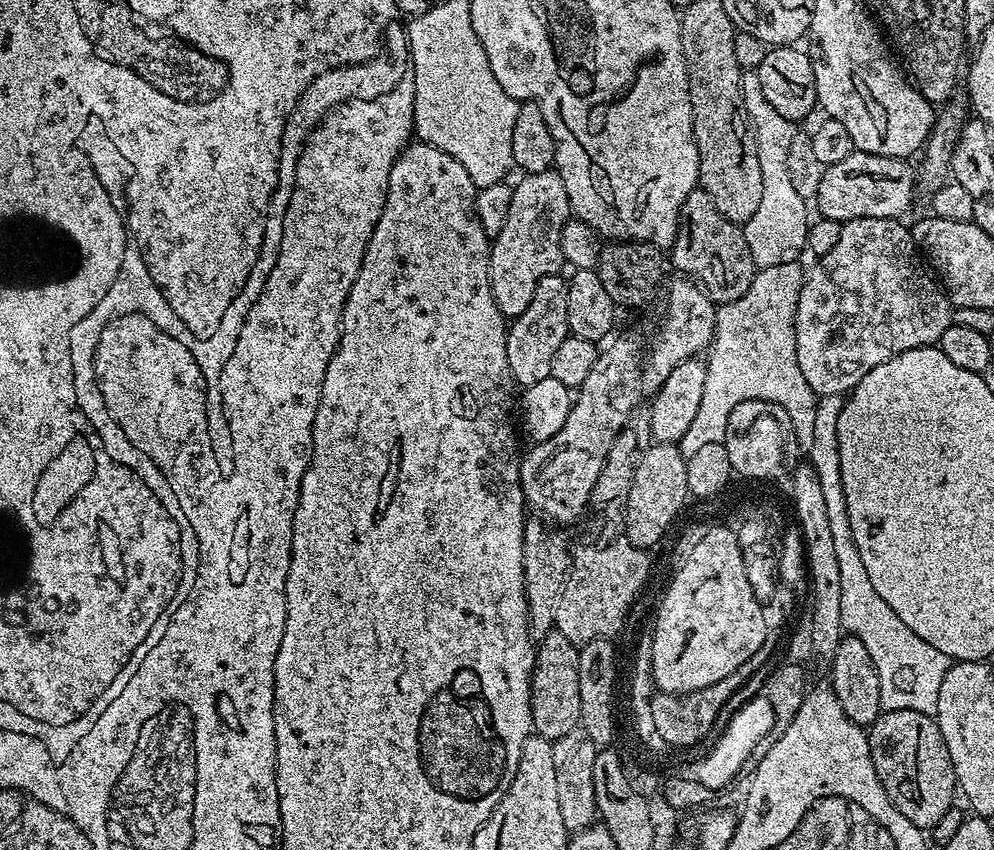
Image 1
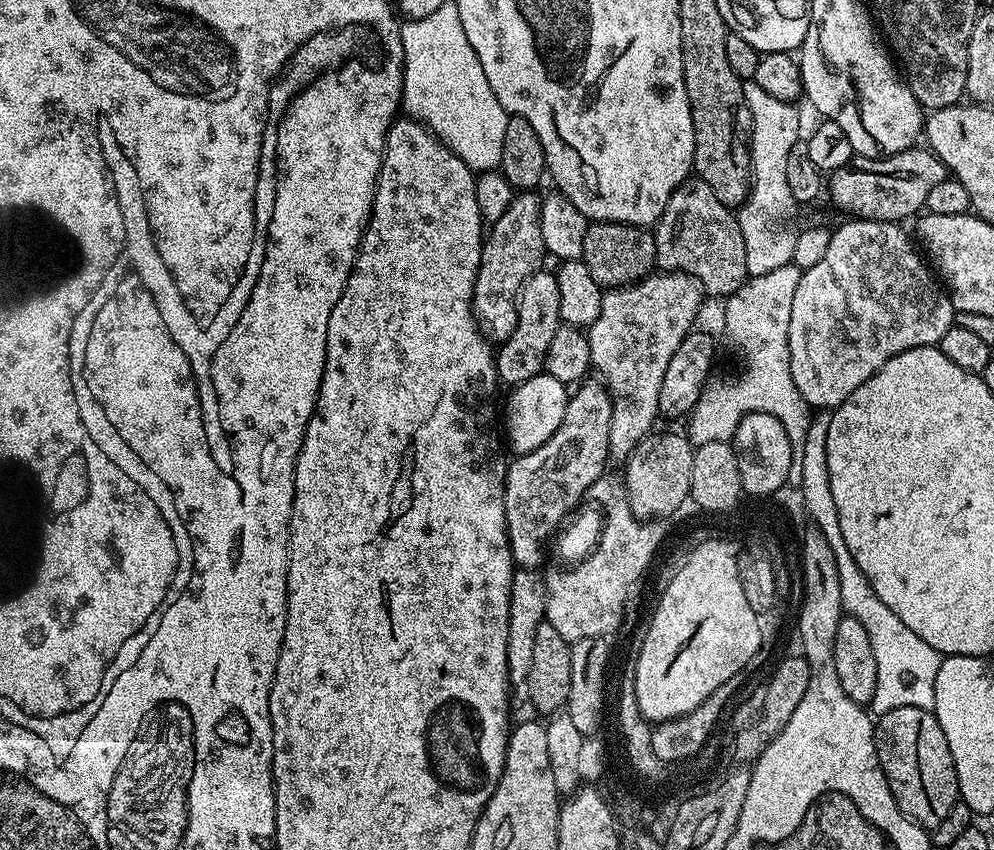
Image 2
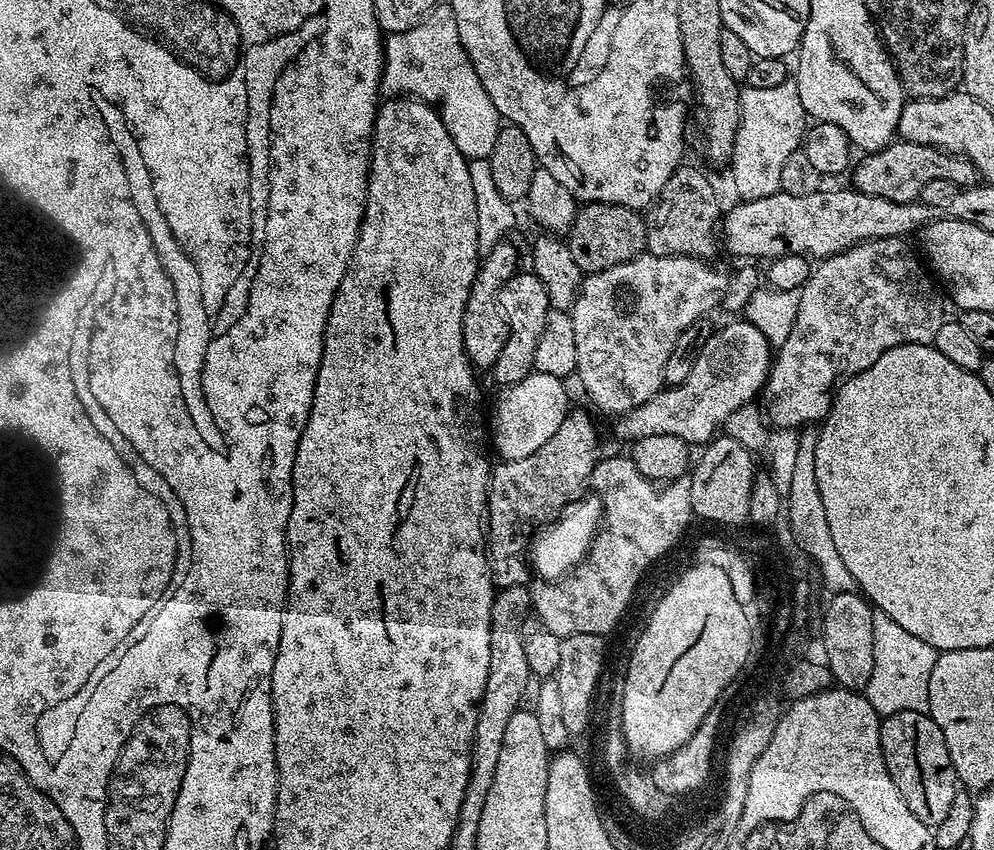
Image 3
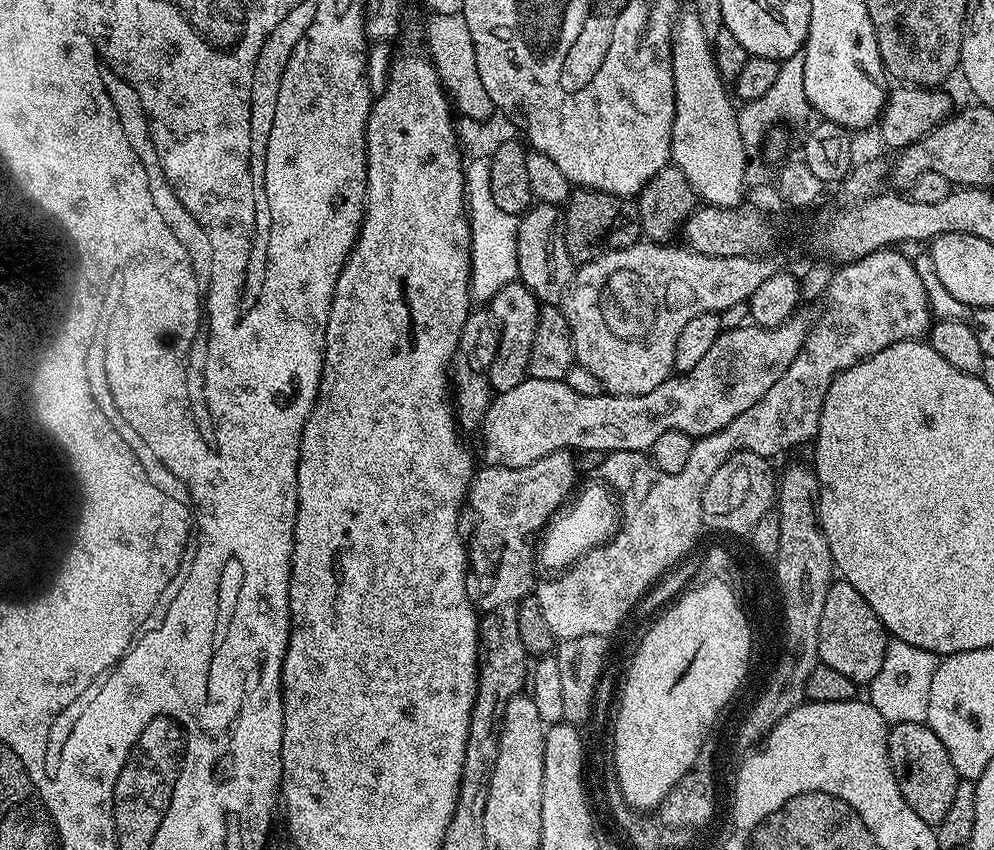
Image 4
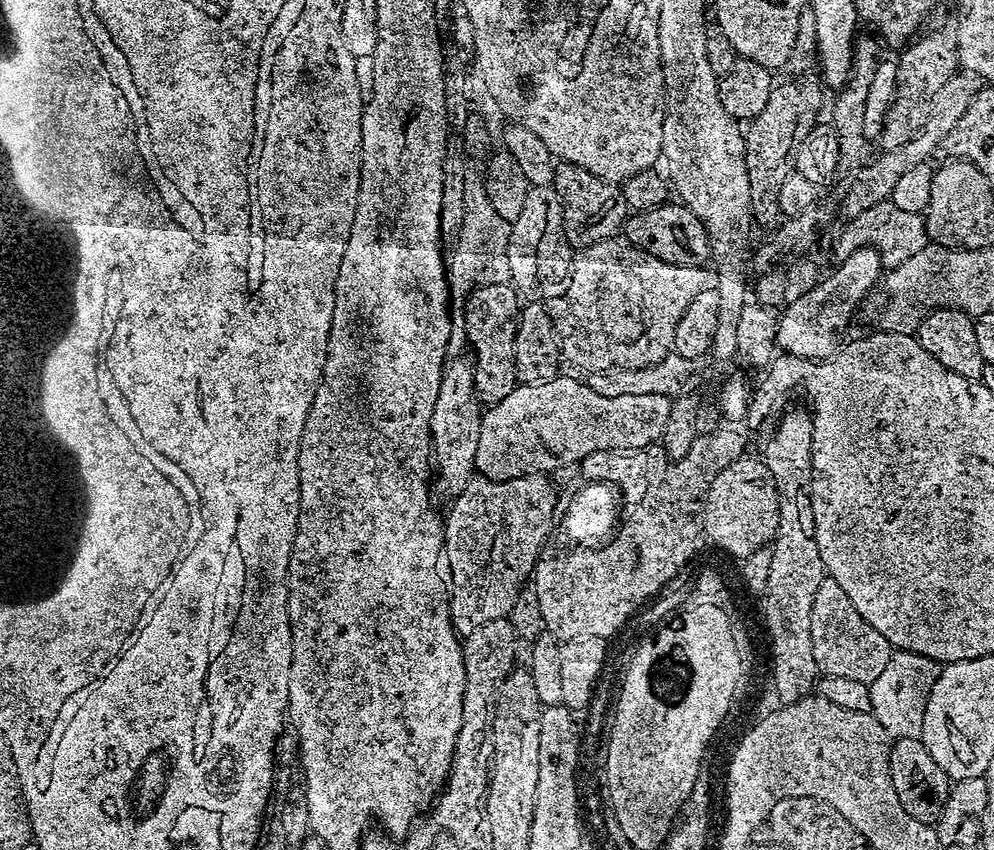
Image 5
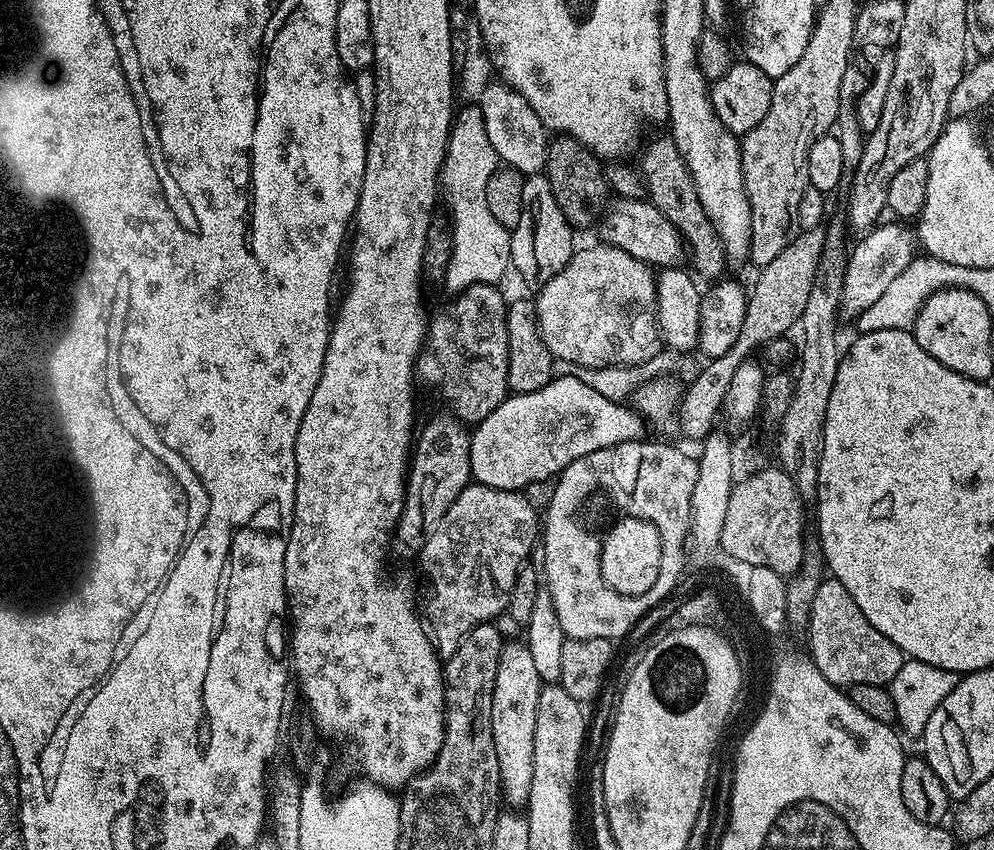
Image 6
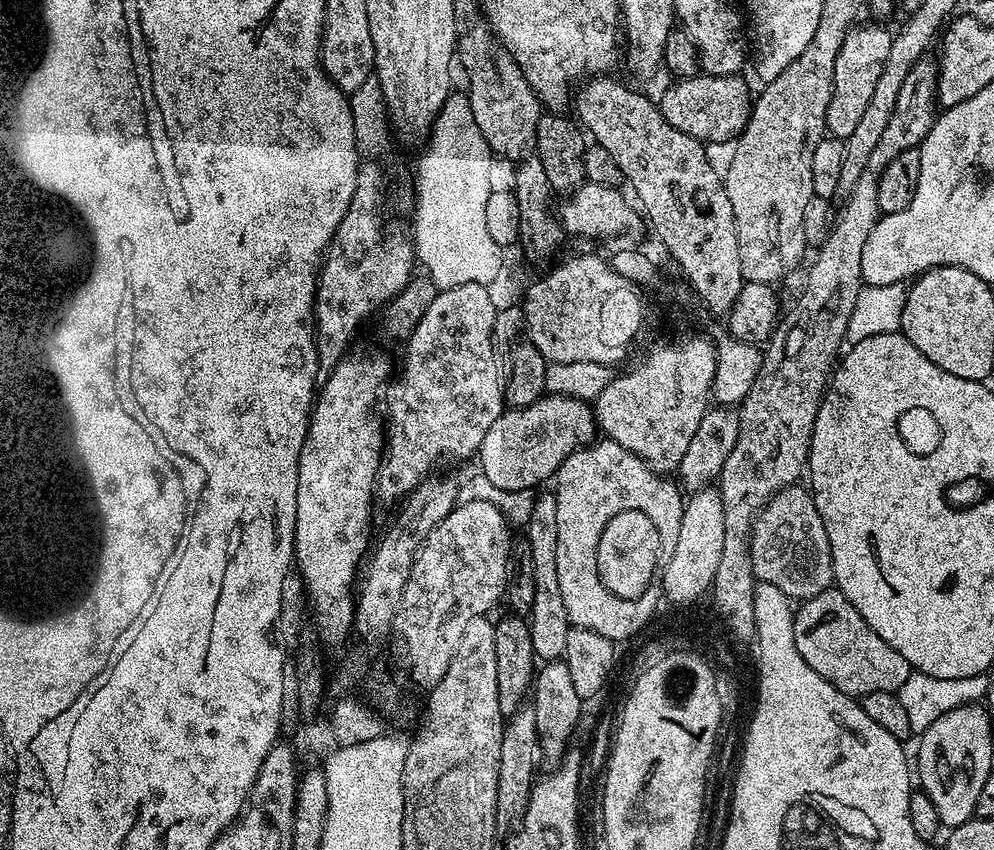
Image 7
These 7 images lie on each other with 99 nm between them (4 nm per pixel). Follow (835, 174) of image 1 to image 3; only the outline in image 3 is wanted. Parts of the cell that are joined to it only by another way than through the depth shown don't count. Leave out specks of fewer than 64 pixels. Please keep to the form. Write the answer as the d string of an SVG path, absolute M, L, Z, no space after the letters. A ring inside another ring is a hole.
M902 139L886 145L881 152L865 155L863 159L860 165L855 165L856 173L855 168L851 173L851 183L856 191L874 198L886 198L890 202L919 200L922 186L934 182L934 178L946 178L946 182L954 182L960 190L973 187L978 180L976 168L963 156L952 156L940 148Z

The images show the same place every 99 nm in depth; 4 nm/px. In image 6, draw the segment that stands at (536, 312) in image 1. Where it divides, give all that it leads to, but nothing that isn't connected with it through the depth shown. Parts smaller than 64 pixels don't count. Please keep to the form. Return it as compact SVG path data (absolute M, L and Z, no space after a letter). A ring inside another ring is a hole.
M474 284L470 287L455 293L453 304L448 304L436 317L429 319L426 324L426 331L424 334L424 343L420 345L420 354L416 357L414 365L414 372L417 377L420 376L432 388L437 388L440 391L440 396L449 404L451 415L455 416L457 420L463 422L468 426L475 426L481 424L486 418L486 414L490 414L496 407L504 401L504 397L509 395L510 389L508 386L508 343L506 342L506 320L505 316L508 313L508 304L504 302L502 294L499 293L497 285L495 284Z

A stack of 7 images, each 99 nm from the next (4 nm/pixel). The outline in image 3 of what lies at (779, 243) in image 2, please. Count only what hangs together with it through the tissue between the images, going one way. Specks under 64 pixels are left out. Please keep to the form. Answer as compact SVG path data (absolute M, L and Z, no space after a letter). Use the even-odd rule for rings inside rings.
M787 78L772 88L743 87L739 96L739 120L730 161L732 180L741 201L757 201L781 191L784 163L792 152L799 149L806 134L808 115L802 106L796 82Z

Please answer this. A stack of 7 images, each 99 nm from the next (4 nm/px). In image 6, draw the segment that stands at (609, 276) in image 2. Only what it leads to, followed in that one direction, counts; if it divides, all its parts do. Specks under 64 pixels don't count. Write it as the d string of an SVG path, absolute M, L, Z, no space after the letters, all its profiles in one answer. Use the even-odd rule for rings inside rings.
M553 135L548 142L543 175L548 177L550 190L554 194L554 202L558 202L562 214L568 219L568 223L572 225L573 229L580 230L580 228L586 227L591 220L593 223L594 217L601 205L605 203L610 189L604 182L601 161L593 156L590 149L579 144L573 136Z

